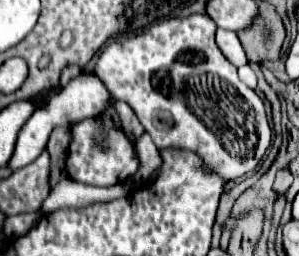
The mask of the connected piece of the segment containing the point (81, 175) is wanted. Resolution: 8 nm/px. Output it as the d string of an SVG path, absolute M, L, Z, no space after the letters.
M87 118L79 124L75 124L71 134L73 134L73 138L71 138L69 156L67 156L67 174L71 180L91 184L91 186L113 186L113 184L127 180L129 176L133 176L137 172L139 160L135 156L133 142L129 142L129 138L125 136L123 130L111 130L111 134L107 136L107 142L109 142L107 150L103 150L101 146L95 146L97 138L101 136L101 126L95 118Z

